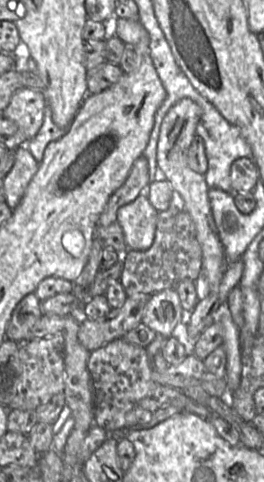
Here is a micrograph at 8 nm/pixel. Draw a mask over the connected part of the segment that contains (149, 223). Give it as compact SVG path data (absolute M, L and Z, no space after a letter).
M145 195L121 206L117 222L121 226L128 250L146 251L155 238L158 211Z

